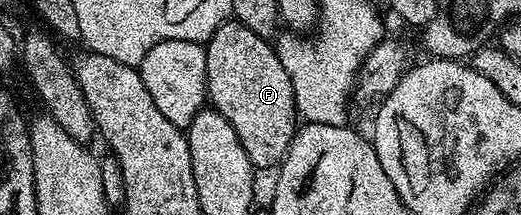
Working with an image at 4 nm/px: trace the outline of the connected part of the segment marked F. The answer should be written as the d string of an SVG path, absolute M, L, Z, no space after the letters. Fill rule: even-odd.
M236 19L220 25L204 48L207 97L212 108L235 127L254 170L280 166L299 128L299 114L291 79L279 63L276 48Z

